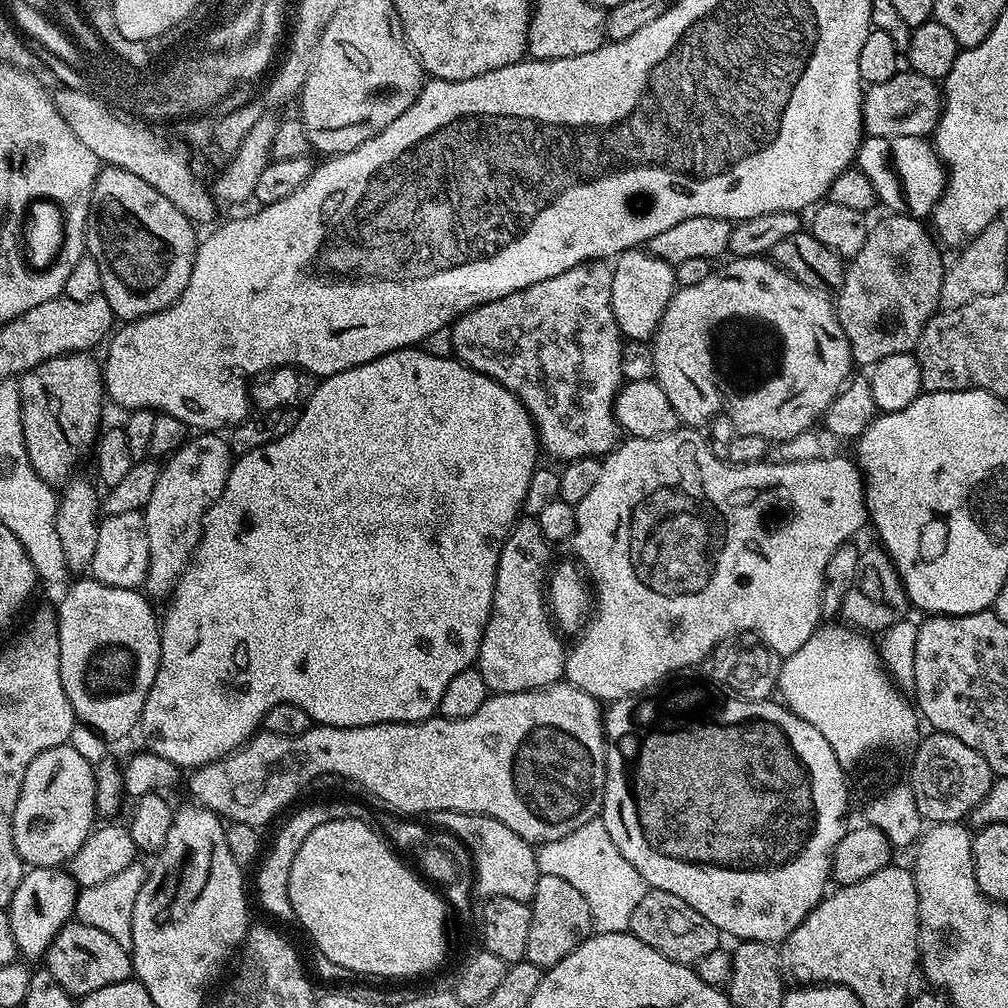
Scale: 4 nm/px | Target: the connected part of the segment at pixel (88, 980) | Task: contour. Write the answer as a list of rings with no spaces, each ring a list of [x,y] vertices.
[[[70,922],[53,936],[46,953],[46,970],[52,975],[53,985],[73,998],[102,990],[102,986],[114,986],[114,982],[133,979],[132,958],[129,949],[118,946],[110,934],[86,926],[79,922]]]

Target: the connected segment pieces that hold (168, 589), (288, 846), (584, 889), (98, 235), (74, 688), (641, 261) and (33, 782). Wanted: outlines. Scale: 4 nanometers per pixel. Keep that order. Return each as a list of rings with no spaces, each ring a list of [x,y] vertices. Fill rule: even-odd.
[[[200,432],[163,461],[158,482],[142,509],[150,542],[148,573],[142,585],[149,597],[171,597],[192,555],[200,545],[200,532],[210,506],[220,497],[234,463],[227,439],[215,432]]]
[[[332,800],[329,804],[304,804],[280,829],[272,840],[272,845],[267,845],[266,855],[259,861],[256,872],[256,896],[260,904],[276,920],[295,921],[294,906],[290,906],[288,883],[290,882],[290,866],[294,866],[294,857],[306,837],[326,822],[335,820],[368,820],[370,814],[360,804],[347,804],[344,800]],[[260,868],[260,869],[259,869]]]
[[[599,818],[586,822],[586,826],[578,826],[578,830],[574,830],[574,834],[566,834],[566,838],[539,845],[536,861],[540,875],[555,874],[563,878],[580,891],[582,898],[586,898],[596,932],[627,932],[630,914],[634,914],[638,902],[642,902],[650,890],[642,874],[622,858],[618,846],[614,846],[614,838],[606,834],[606,826]]]
[[[101,167],[92,187],[84,243],[87,255],[98,262],[98,270],[102,274],[100,291],[106,302],[110,302],[110,310],[117,321],[131,322],[155,312],[165,312],[182,290],[186,290],[198,247],[195,230],[193,221],[188,220],[186,214],[170,202],[170,198],[162,198],[150,182],[142,182],[142,178],[138,178],[138,174],[130,174],[130,170]]]
[[[84,578],[73,579],[63,589],[64,597],[58,607],[62,686],[77,721],[88,725],[105,741],[113,742],[130,735],[139,725],[160,665],[160,620],[158,612],[152,609],[153,601],[143,591],[106,586],[91,578],[80,579]]]
[[[629,248],[627,252],[621,252],[615,257],[611,270],[610,302],[621,337],[625,341],[651,341],[678,287],[675,267],[647,250]]]
[[[67,743],[38,754],[38,758],[30,762],[26,778],[22,778],[22,790],[18,794],[18,806],[12,819],[14,850],[18,850],[25,865],[34,868],[67,865],[93,832],[97,820],[93,761],[82,758],[82,754]]]

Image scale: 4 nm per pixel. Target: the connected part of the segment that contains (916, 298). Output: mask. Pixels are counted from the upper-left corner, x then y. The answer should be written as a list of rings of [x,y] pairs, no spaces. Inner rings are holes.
[[[895,214],[885,215],[885,220],[880,220],[877,224],[873,223],[868,229],[868,237],[862,246],[862,250],[858,250],[858,254],[851,257],[850,263],[844,269],[844,281],[840,287],[840,291],[835,293],[834,307],[836,309],[836,317],[842,326],[842,330],[846,334],[846,338],[850,342],[850,350],[852,351],[852,359],[857,365],[865,364],[871,366],[882,362],[882,358],[890,358],[890,354],[902,354],[903,352],[912,352],[915,349],[918,338],[922,334],[922,330],[926,326],[929,318],[936,315],[940,308],[940,291],[942,290],[942,278],[944,277],[944,269],[946,260],[936,253],[937,245],[928,241],[928,236],[924,233],[924,228],[919,219],[915,216],[898,216]]]

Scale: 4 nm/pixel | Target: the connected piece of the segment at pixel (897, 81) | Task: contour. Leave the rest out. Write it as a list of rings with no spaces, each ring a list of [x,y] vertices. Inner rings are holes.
[[[901,70],[894,78],[886,78],[886,82],[867,85],[863,94],[862,118],[867,135],[927,137],[935,133],[936,123],[940,120],[942,92],[930,78],[911,70]]]

